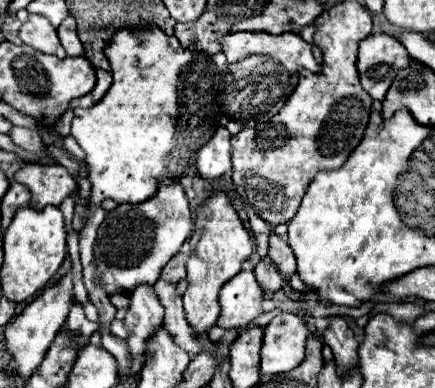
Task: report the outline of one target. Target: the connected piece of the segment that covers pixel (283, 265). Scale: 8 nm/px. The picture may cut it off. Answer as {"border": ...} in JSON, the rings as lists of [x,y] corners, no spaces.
{"border":[[[276,232],[270,234],[268,246],[270,246],[270,248],[268,248],[268,258],[272,258],[272,262],[274,262],[276,266],[280,266],[280,272],[284,272],[284,288],[290,292],[288,278],[290,278],[290,274],[296,272],[294,254],[292,254],[290,246],[288,246]]]}

